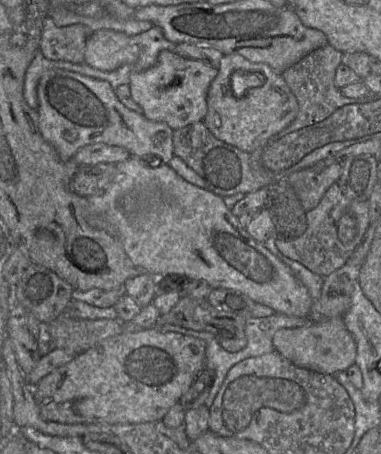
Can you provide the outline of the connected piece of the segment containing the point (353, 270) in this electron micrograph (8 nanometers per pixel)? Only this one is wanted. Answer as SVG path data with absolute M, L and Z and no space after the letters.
M346 262L324 278L319 302L322 320L299 328L282 328L275 332L272 342L275 351L294 365L319 373L336 375L355 363L357 348L354 337L346 328L343 316L351 303L351 295L362 266Z

